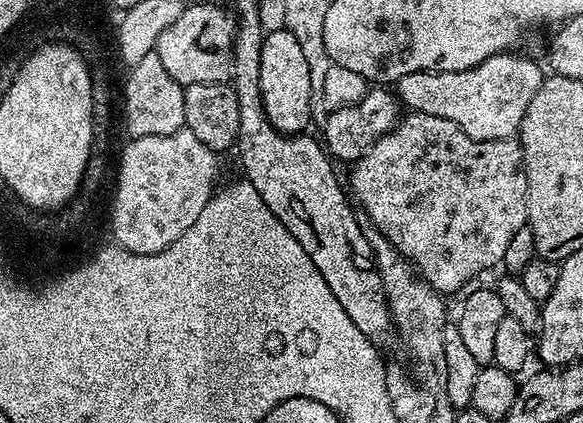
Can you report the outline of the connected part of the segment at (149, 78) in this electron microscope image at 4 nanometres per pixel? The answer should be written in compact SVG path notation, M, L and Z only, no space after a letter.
M157 51L144 55L140 63L129 66L126 86L122 89L122 117L126 120L126 137L147 137L148 135L172 135L184 128L184 95L186 90L172 75L164 63L160 63Z

